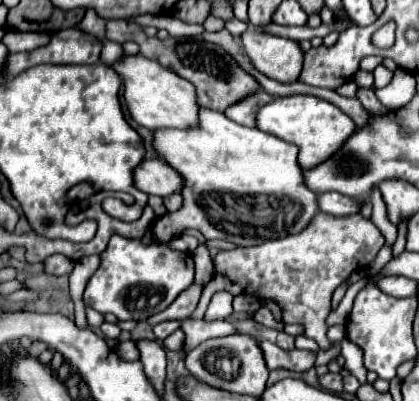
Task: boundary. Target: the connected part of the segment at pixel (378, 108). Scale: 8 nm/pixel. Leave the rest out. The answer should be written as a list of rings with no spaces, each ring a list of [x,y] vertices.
[[[360,88],[358,90],[358,100],[362,102],[362,106],[368,110],[368,112],[372,112],[374,116],[386,116],[386,114],[390,114],[390,112],[396,112],[396,110],[390,110],[390,108],[386,108],[378,98],[376,98],[376,94],[374,94],[374,90],[366,90],[366,88]]]

